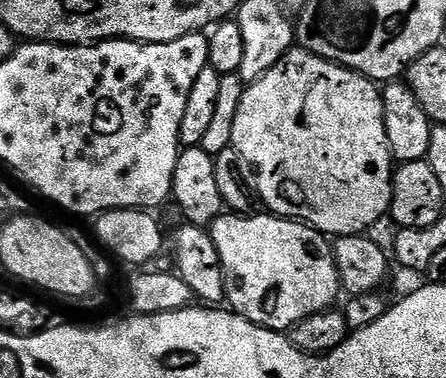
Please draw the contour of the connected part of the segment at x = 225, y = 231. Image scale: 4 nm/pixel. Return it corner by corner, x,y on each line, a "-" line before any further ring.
225,212
212,223
210,233
214,248
218,248
220,263
224,269
224,293
226,302
235,313
259,326
281,332
291,331
306,316
329,309
342,294
340,273
332,255
333,243
319,230
291,218
282,218
271,212
253,213
251,216

